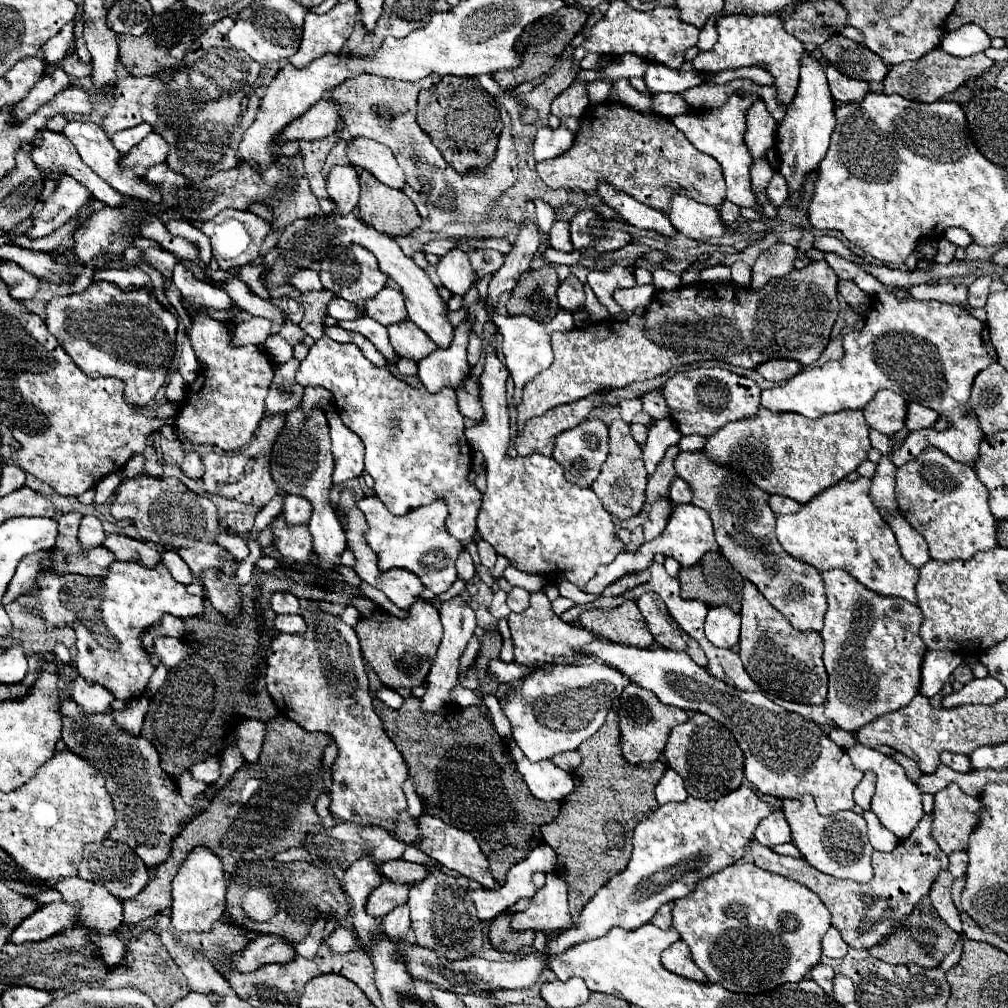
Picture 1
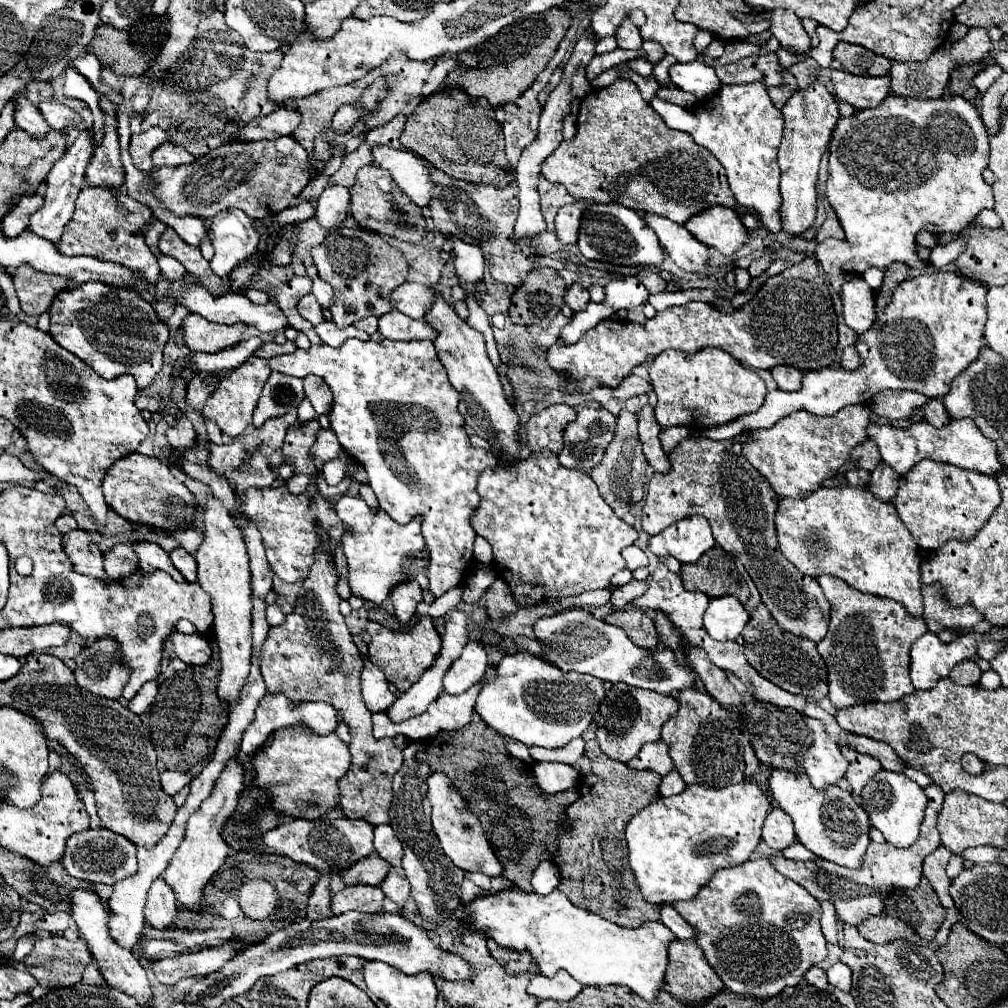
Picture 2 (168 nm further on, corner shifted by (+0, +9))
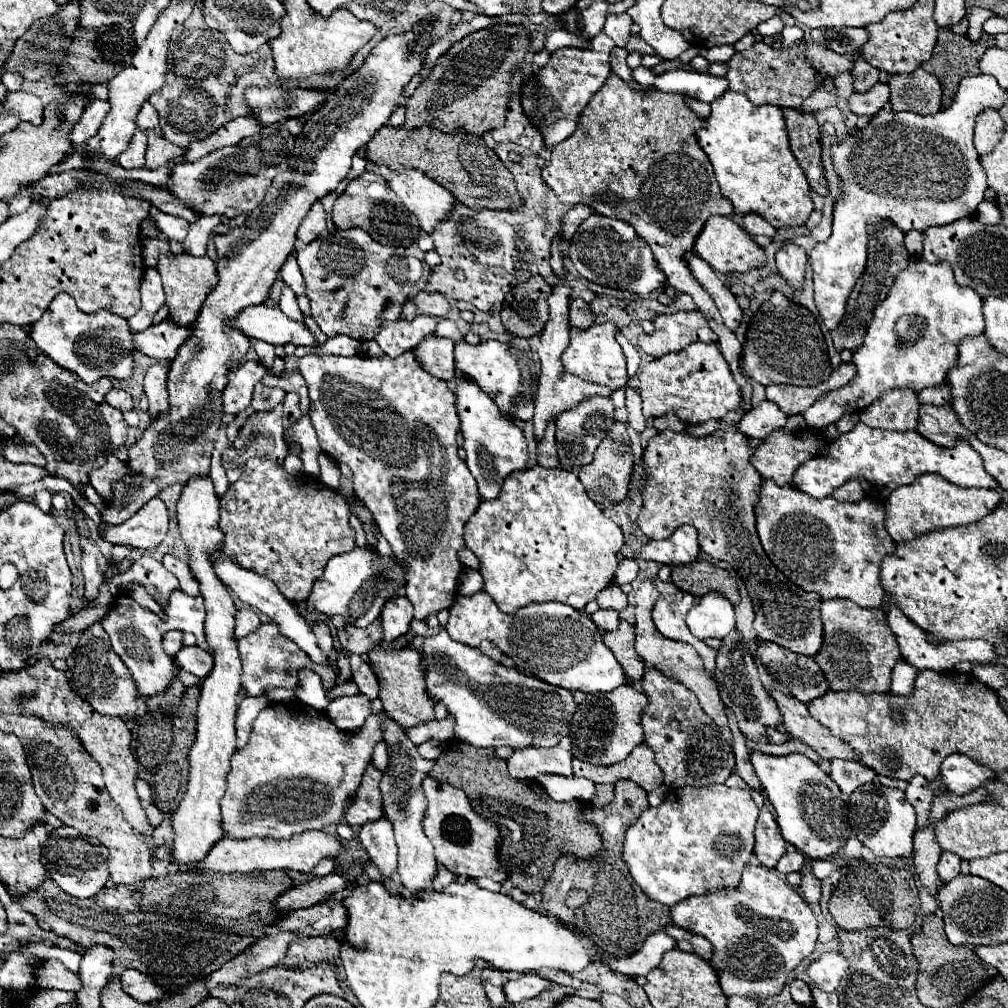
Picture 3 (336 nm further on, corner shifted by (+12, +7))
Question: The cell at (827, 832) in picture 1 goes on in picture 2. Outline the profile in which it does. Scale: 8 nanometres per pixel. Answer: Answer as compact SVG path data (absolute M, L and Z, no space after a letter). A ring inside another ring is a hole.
M777 769L771 771L769 787L771 787L771 795L773 795L775 803L793 819L797 839L809 851L813 851L821 859L833 861L843 867L861 867L861 857L869 845L869 819L867 819L867 813L863 811L863 807L853 799L853 795L849 791L845 791L837 785L827 787L825 791L817 791L811 787L805 771L777 771Z

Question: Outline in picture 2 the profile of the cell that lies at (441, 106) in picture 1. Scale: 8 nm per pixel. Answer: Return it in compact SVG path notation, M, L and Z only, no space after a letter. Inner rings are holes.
M463 91L443 93L423 99L407 117L401 133L401 145L441 169L443 173L475 185L507 187L513 181L511 165L505 155L505 141L495 111L483 99L471 99ZM493 129L493 133L491 133Z

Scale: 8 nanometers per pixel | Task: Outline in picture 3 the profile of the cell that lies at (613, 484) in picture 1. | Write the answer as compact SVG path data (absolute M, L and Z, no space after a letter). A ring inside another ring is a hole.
M615 421L611 431L607 433L607 437L597 447L595 459L589 465L583 465L579 469L579 481L583 483L587 495L595 501L595 505L599 509L609 509L609 507L621 503L623 499L627 499L633 465L635 463L633 463L633 453L631 453L631 445L629 445L629 435L627 435L625 423Z

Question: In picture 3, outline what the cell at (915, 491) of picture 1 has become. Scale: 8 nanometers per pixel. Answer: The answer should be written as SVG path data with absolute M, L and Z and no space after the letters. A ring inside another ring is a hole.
M923 473L909 485L897 487L885 501L885 521L887 531L891 533L893 541L907 543L921 533L929 533L935 529L947 529L957 525L967 525L973 521L979 521L983 515L991 513L995 505L999 505L1001 497L995 489L981 489L981 487L959 487L951 481L945 481L941 475L935 473Z

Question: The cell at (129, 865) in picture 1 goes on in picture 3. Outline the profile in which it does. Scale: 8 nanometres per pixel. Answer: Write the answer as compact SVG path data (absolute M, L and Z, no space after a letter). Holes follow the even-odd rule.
M61 825L55 829L55 833L45 841L41 847L43 855L43 865L49 873L49 877L69 895L85 899L93 897L97 891L101 891L109 879L109 849L101 845L95 837L85 837L77 833L77 829Z

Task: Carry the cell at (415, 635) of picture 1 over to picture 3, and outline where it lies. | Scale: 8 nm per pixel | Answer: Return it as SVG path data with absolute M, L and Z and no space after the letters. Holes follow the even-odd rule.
M413 645L403 649L381 649L375 647L369 655L371 671L379 679L379 699L383 701L383 709L405 729L417 725L417 721L427 721L433 717L433 701L429 699L425 685L425 669L421 661L421 651Z

